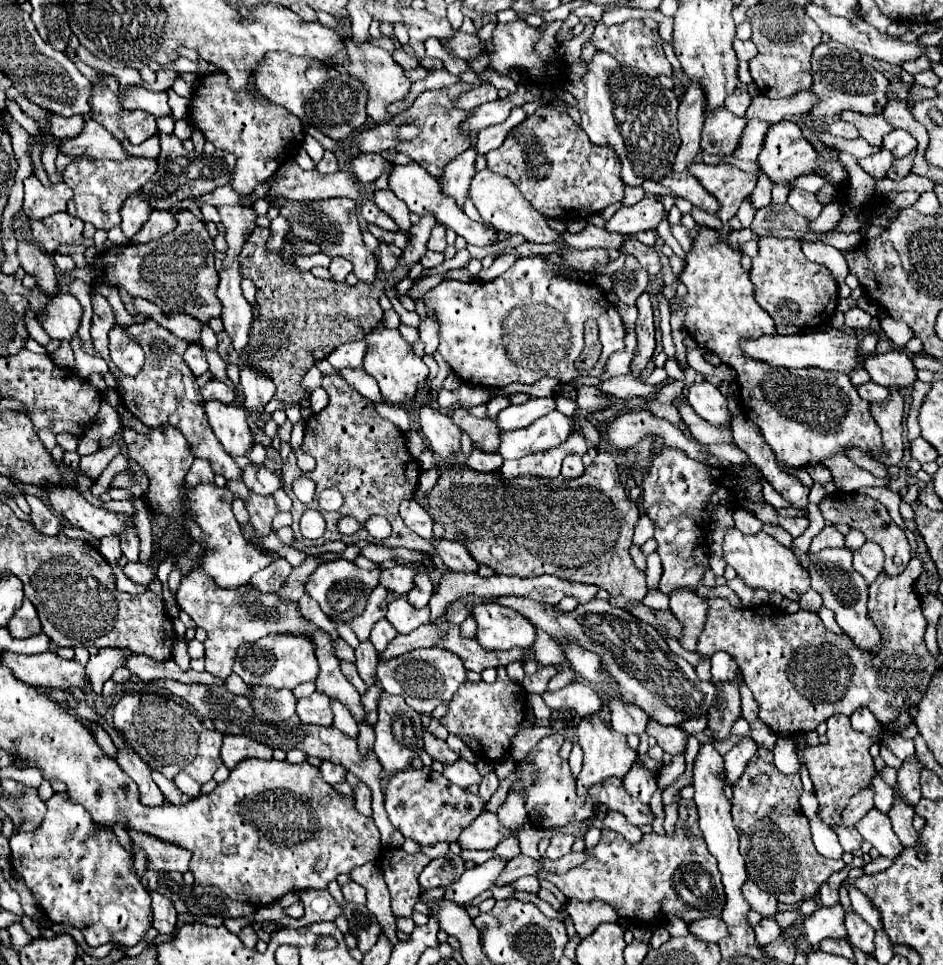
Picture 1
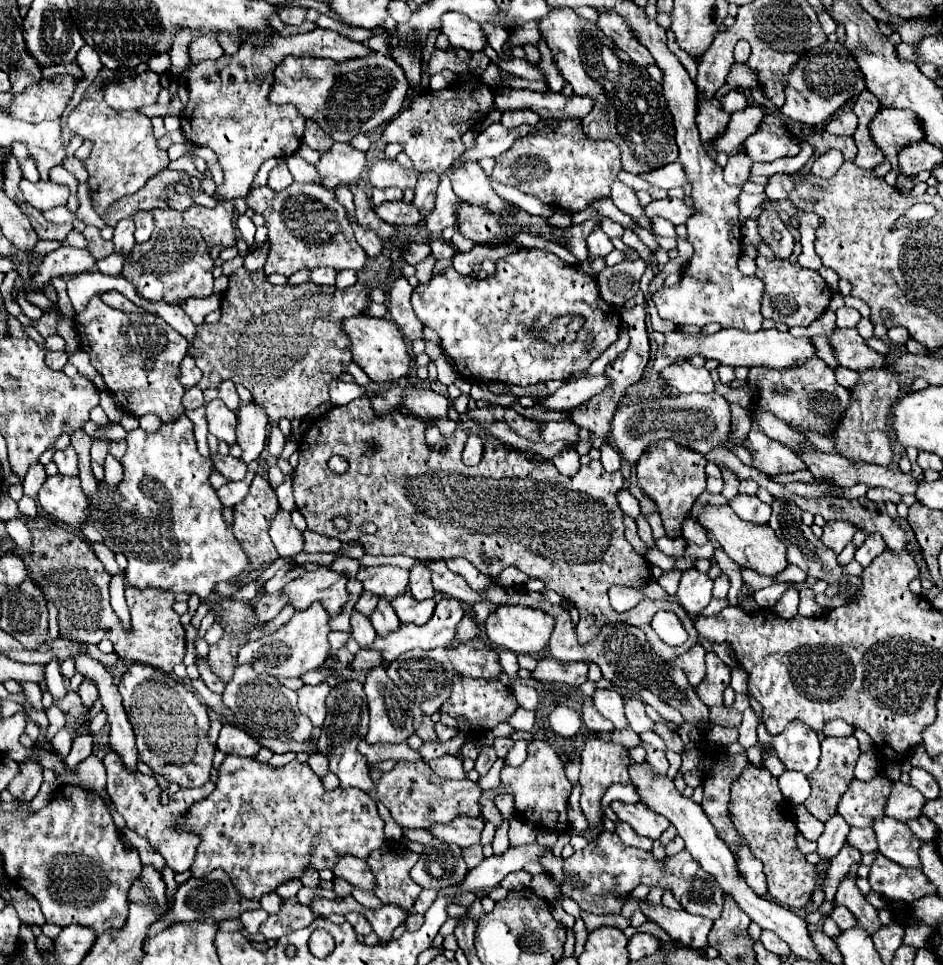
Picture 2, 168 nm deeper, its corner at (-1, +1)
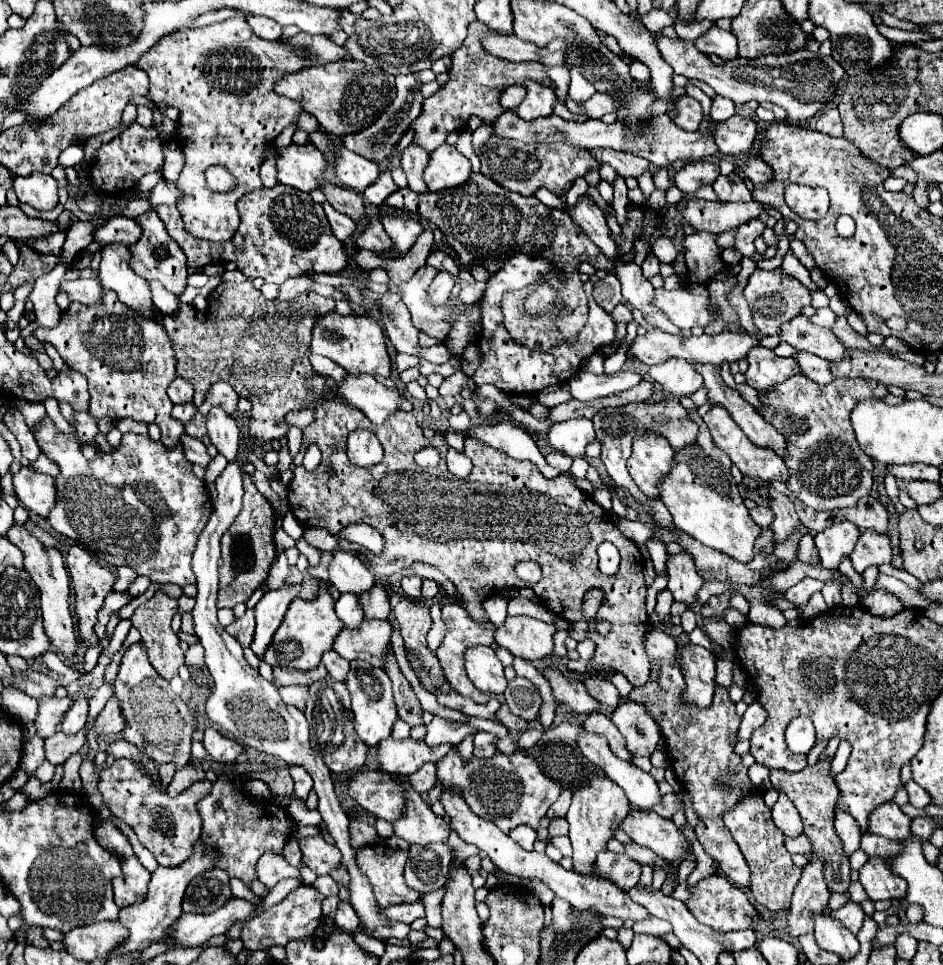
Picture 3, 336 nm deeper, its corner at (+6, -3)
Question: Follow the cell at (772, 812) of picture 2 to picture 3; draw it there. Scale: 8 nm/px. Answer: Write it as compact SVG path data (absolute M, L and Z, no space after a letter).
M757 789L749 795L745 795L733 809L727 809L723 815L723 821L727 829L731 831L735 843L739 845L741 853L745 855L749 867L751 867L751 887L755 901L763 905L767 911L787 911L791 905L793 889L801 877L801 869L793 865L789 851L785 849L785 835L783 831L773 823L771 809L763 801L763 793Z

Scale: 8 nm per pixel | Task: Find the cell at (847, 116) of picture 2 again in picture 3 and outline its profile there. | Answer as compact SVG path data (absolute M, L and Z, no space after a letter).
M829 107L827 111L823 111L817 119L817 131L831 135L831 137L841 137L843 135L843 123L839 117L839 111L835 107Z

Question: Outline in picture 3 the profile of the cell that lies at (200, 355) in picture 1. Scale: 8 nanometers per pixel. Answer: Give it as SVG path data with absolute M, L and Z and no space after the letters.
M175 377L173 383L169 385L167 393L169 393L169 397L171 397L173 403L187 403L187 401L193 399L193 385L187 379Z

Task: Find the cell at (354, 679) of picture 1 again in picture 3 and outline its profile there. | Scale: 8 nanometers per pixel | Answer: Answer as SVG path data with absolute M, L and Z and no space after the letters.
M333 649L327 651L327 653L323 655L323 661L321 661L321 663L327 667L327 671L333 675L333 679L345 681L347 671L349 671L349 661L343 659L343 657L339 657L337 651L333 651Z

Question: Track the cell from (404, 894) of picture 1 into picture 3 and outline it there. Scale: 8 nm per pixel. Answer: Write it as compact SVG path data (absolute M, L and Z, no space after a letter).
M387 845L361 847L357 851L357 867L369 879L373 895L381 907L413 903L421 899L421 893L405 885L403 867L407 851L395 851Z

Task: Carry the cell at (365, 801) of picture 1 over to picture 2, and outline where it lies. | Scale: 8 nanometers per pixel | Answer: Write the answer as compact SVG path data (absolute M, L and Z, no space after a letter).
M344 681L330 687L330 695L326 701L326 719L320 729L320 737L316 741L320 755L328 759L330 771L338 775L340 787L358 787L362 791L370 791L374 787L374 781L370 779L366 757L358 751L358 743L364 739L368 731L368 701L364 699L362 683L358 681Z

